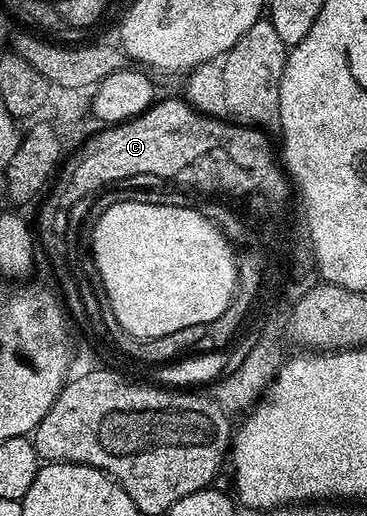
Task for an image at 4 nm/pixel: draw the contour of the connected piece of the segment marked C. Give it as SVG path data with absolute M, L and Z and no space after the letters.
M180 96L162 98L153 101L152 105L136 118L100 128L104 130L98 131L69 162L67 159L59 167L58 177L51 187L56 191L56 198L43 199L48 204L48 210L52 210L52 206L75 207L87 194L92 194L111 182L112 185L119 184L124 179L124 174L140 174L145 179L159 180L163 174L180 170L184 162L192 162L196 154L204 154L208 146L217 144L234 144L242 148L246 164L249 168L254 168L254 176L260 181L260 186L272 190L272 194L277 196L282 192L289 192L285 171L278 161L277 151L276 154L272 151L272 142L268 139L271 137L265 131L243 124L233 124L231 121L224 122L223 117L202 114Z

